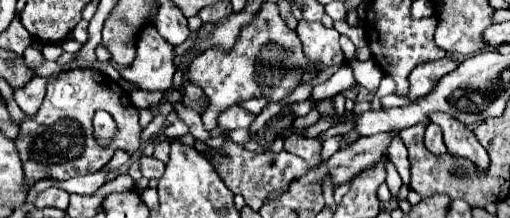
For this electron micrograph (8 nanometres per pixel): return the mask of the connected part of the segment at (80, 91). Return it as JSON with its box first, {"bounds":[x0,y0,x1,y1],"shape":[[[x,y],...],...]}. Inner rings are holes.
{"bounds":[16,69,140,181],"shape":[[[70,69],[60,73],[48,83],[44,101],[32,119],[24,119],[16,139],[18,155],[28,181],[42,177],[64,181],[76,175],[88,175],[100,171],[114,155],[116,149],[124,149],[134,155],[140,147],[140,123],[138,109],[132,105],[128,91],[124,91],[114,79],[94,69]],[[96,109],[108,111],[116,117],[116,137],[108,147],[100,147],[94,139],[92,117]]]}

